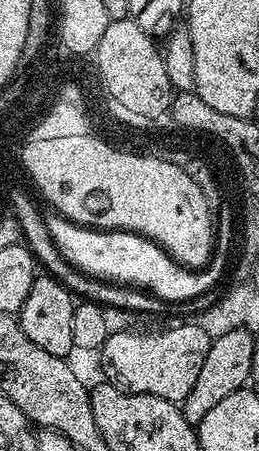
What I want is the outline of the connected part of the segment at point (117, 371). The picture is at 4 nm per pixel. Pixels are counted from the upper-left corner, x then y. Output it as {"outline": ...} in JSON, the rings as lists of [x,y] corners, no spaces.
{"outline":[[[196,321],[170,330],[153,330],[150,334],[114,329],[99,351],[104,381],[129,394],[163,396],[163,400],[184,403],[187,392],[195,388],[203,360],[207,360],[210,341],[207,331]]]}

